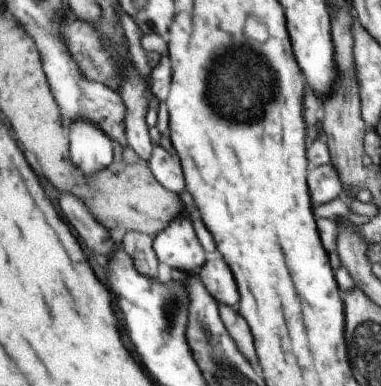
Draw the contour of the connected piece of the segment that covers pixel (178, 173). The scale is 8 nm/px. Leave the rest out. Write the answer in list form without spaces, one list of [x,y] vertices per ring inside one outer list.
[[[153,143],[154,156],[149,165],[153,174],[171,192],[183,192],[186,189],[186,178],[183,174],[183,165],[178,154],[171,154],[158,143]]]

